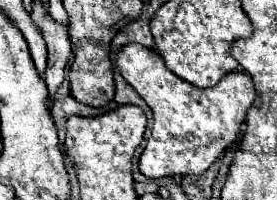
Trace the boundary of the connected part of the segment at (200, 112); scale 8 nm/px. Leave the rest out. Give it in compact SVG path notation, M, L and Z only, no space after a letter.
M129 43L117 53L117 67L123 79L143 97L153 111L151 141L147 141L139 171L149 177L199 175L237 139L239 129L255 101L253 79L245 71L227 73L215 87L201 89L173 75L161 55L139 43Z

